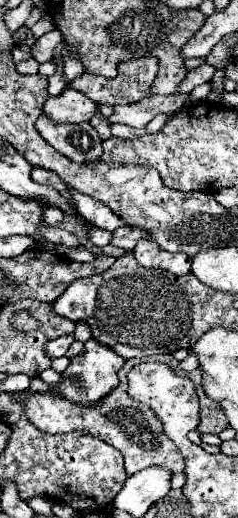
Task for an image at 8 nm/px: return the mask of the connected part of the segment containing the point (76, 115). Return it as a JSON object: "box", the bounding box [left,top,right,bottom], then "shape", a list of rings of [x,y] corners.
{"box":[42,87,98,123],"shape":[[[66,87],[60,95],[50,97],[44,103],[42,113],[48,113],[52,121],[80,123],[80,121],[90,121],[98,113],[98,105],[92,99],[88,99],[82,91]]]}

